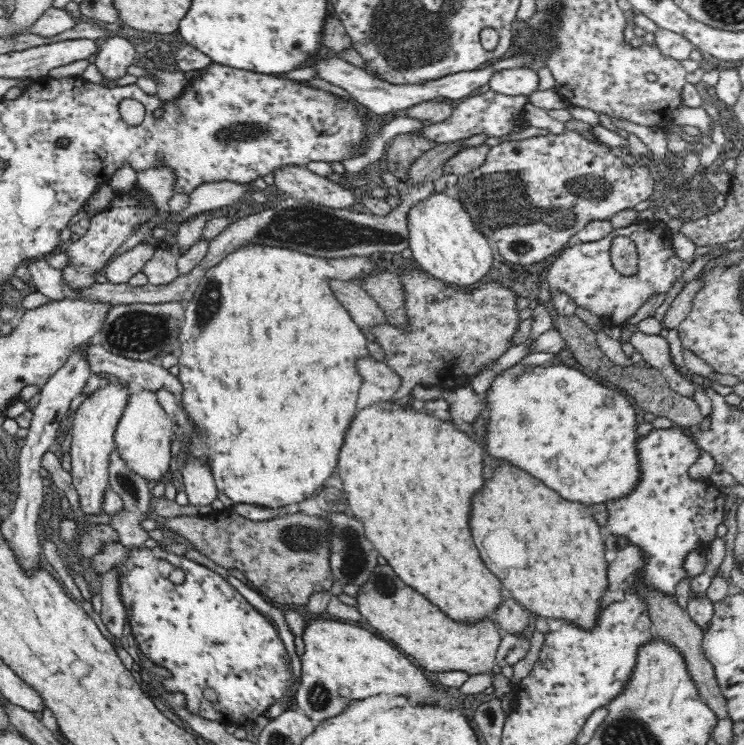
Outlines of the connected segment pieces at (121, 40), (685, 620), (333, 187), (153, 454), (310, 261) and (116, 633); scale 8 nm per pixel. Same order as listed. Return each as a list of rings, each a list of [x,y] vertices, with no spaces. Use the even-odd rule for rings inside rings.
[[[120,35],[107,37],[96,53],[96,67],[108,79],[125,75],[125,69],[135,63],[141,49]]]
[[[639,571],[634,574],[634,581],[633,584],[630,585],[630,589],[636,591],[638,597],[640,597],[640,599],[644,601],[644,605],[646,605],[646,611],[648,611],[648,617],[650,617],[650,623],[652,623],[652,626],[650,626],[652,634],[657,638],[667,640],[670,644],[678,648],[686,661],[687,669],[692,680],[698,687],[701,699],[716,713],[719,719],[726,718],[726,716],[728,716],[726,699],[720,694],[720,687],[714,676],[714,667],[705,655],[701,626],[698,626],[689,615],[689,612],[680,606],[676,594],[666,594],[665,592],[652,588],[649,584],[645,584]]]
[[[286,164],[274,168],[273,184],[297,199],[306,199],[328,208],[349,209],[355,198],[349,189],[310,171],[306,165]]]
[[[145,389],[131,394],[114,435],[116,447],[128,468],[149,482],[167,479],[174,468],[172,460],[175,450],[170,443],[172,426],[173,420],[161,408],[154,391]]]
[[[244,242],[234,248],[228,255],[209,268],[197,287],[192,301],[186,304],[182,327],[178,336],[182,343],[182,354],[179,357],[179,374],[177,377],[183,382],[182,407],[186,415],[195,424],[201,435],[191,440],[191,454],[193,456],[209,456],[211,469],[216,481],[217,489],[224,492],[228,498],[236,503],[257,504],[280,508],[288,504],[298,504],[308,496],[316,494],[326,478],[332,474],[338,462],[338,452],[342,448],[346,431],[356,414],[356,400],[360,386],[365,381],[356,368],[356,361],[370,357],[368,340],[365,333],[352,319],[346,308],[338,302],[334,292],[330,290],[334,280],[341,282],[360,283],[379,265],[370,256],[312,256],[294,250],[290,247],[280,248],[261,242]]]
[[[112,569],[103,574],[101,588],[102,607],[100,617],[104,626],[114,637],[121,638],[122,630],[126,626],[126,615],[124,615],[124,603],[120,599],[120,581],[118,581],[118,573]]]

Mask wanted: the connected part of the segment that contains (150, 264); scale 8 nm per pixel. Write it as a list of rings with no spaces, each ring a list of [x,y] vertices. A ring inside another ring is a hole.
[[[158,245],[152,258],[143,267],[143,273],[152,285],[164,285],[173,282],[179,276],[178,255],[168,250],[166,245]]]

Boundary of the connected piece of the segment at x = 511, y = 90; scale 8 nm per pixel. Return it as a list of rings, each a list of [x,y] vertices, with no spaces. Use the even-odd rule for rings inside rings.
[[[530,68],[503,69],[488,80],[490,88],[500,94],[530,96],[538,91],[538,74]]]

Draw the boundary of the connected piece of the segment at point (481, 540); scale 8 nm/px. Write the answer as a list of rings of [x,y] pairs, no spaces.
[[[504,464],[494,472],[494,480],[488,480],[484,490],[476,494],[470,520],[472,536],[484,564],[502,580],[512,598],[525,606],[532,616],[566,620],[568,624],[586,631],[595,630],[603,610],[600,602],[609,588],[609,563],[604,558],[605,533],[594,520],[593,509],[590,508],[585,504],[564,500],[528,472]]]

